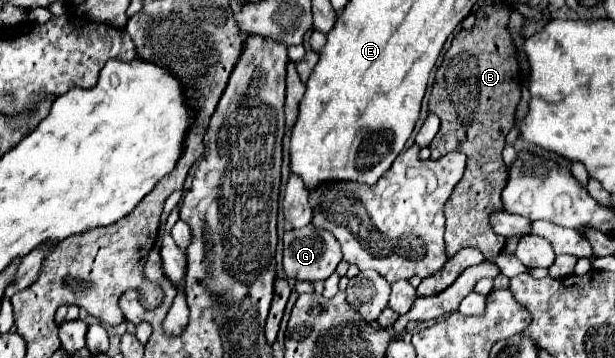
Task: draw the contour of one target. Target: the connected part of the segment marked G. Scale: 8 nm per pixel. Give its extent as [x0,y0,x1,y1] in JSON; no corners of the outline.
[284,224,342,282]

